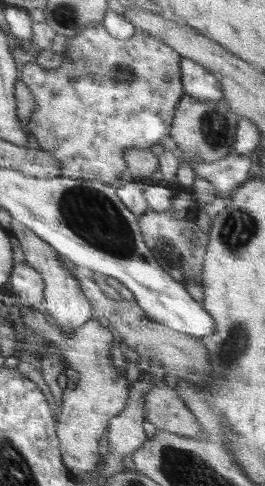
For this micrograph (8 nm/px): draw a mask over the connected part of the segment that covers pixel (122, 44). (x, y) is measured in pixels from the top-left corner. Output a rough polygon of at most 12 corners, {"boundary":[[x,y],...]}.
{"boundary":[[105,23],[37,62],[31,132],[64,177],[116,182],[171,136],[184,56]]}

